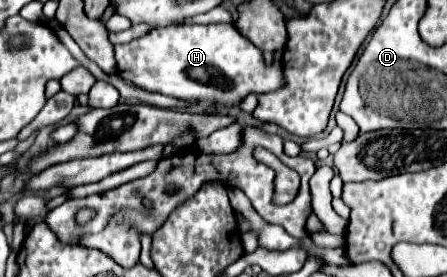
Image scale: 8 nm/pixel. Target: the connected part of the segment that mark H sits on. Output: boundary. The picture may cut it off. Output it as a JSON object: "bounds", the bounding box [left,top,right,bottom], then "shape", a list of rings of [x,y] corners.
{"bounds":[114,24,282,104],"shape":[[[234,24],[154,28],[128,44],[116,44],[114,56],[116,72],[126,82],[182,100],[238,104],[250,92],[272,92],[282,84],[280,64],[264,64],[262,52],[246,40]]]}

